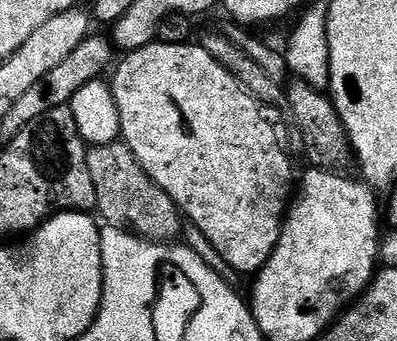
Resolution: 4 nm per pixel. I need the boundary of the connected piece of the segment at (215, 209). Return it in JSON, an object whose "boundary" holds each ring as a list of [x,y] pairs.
{"boundary":[[[155,40],[149,46],[128,51],[122,58],[125,59],[122,62],[120,59],[112,71],[114,74],[111,89],[121,121],[121,138],[125,145],[133,153],[135,160],[141,165],[149,179],[177,205],[177,209],[188,221],[193,222],[207,236],[207,240],[211,240],[211,244],[215,246],[219,256],[223,256],[231,270],[241,276],[244,274],[256,275],[257,271],[263,268],[263,264],[267,264],[267,260],[279,240],[281,224],[285,221],[286,213],[291,205],[291,191],[295,186],[293,166],[289,163],[289,158],[285,155],[285,150],[281,147],[281,142],[277,139],[272,124],[265,119],[266,111],[200,44],[163,44]]]}

